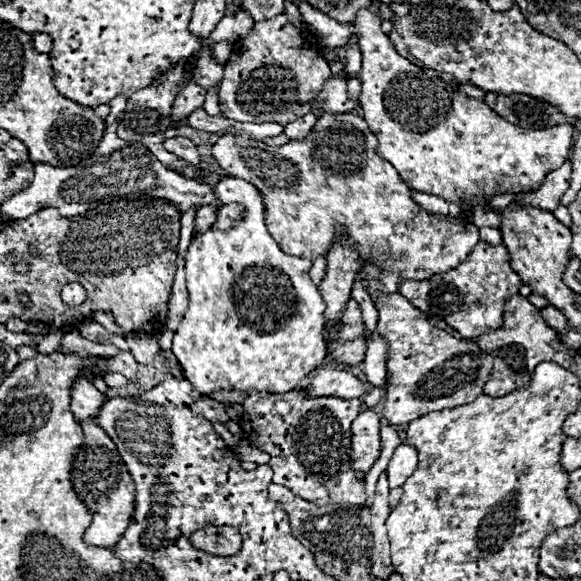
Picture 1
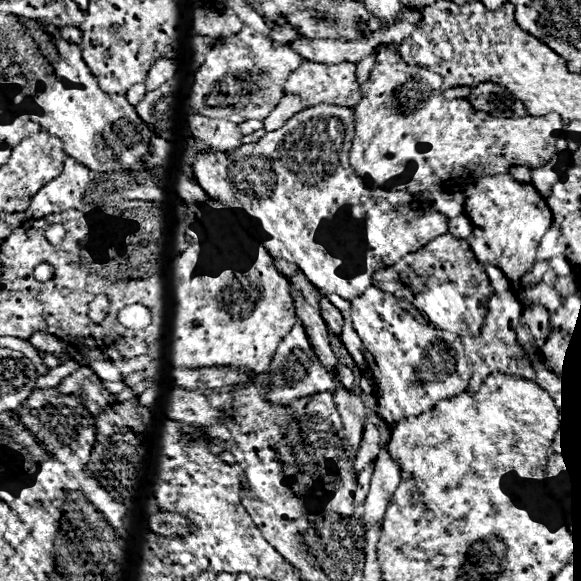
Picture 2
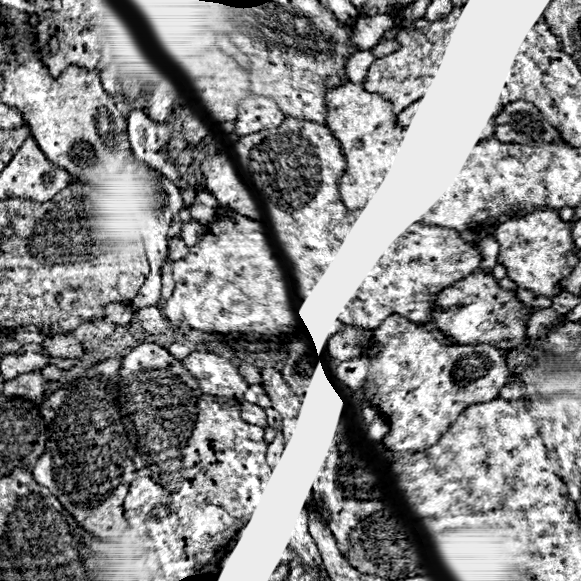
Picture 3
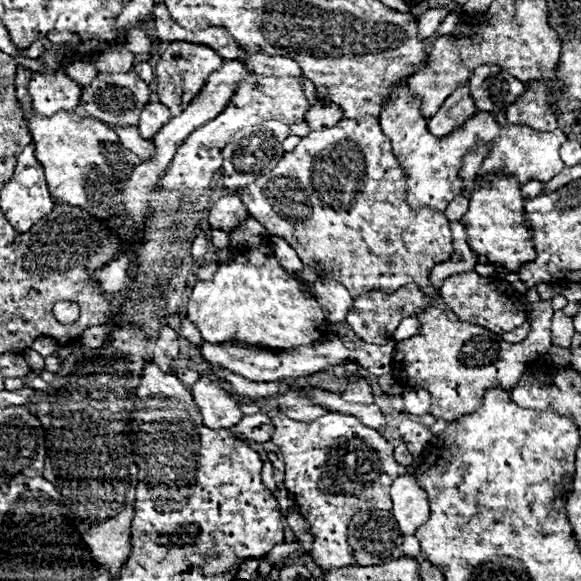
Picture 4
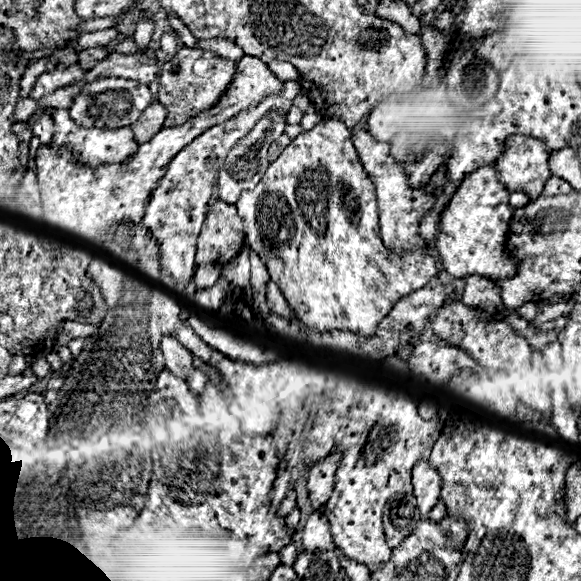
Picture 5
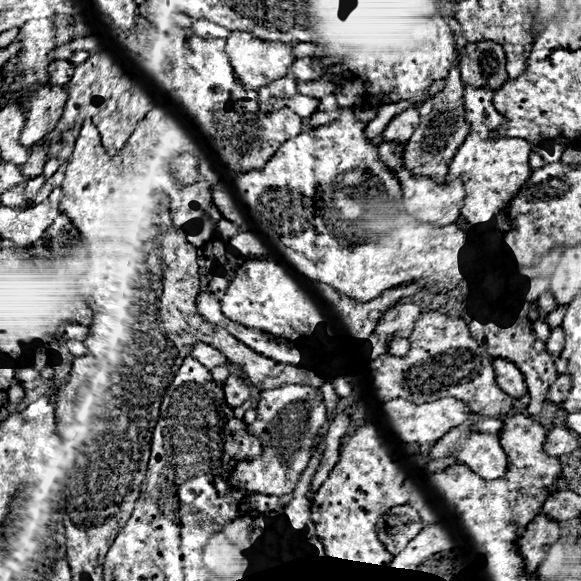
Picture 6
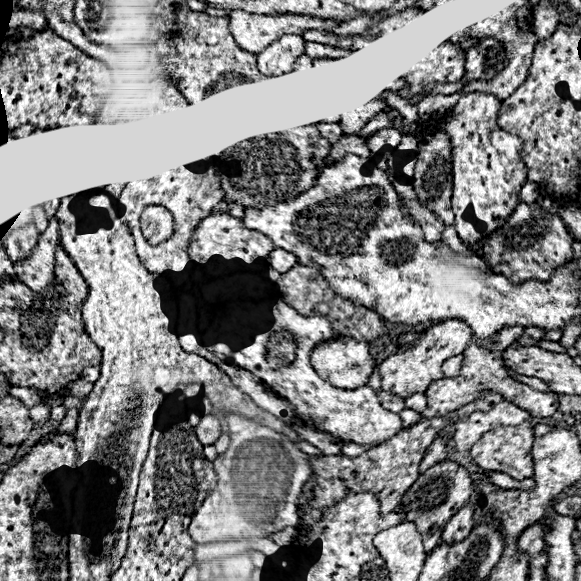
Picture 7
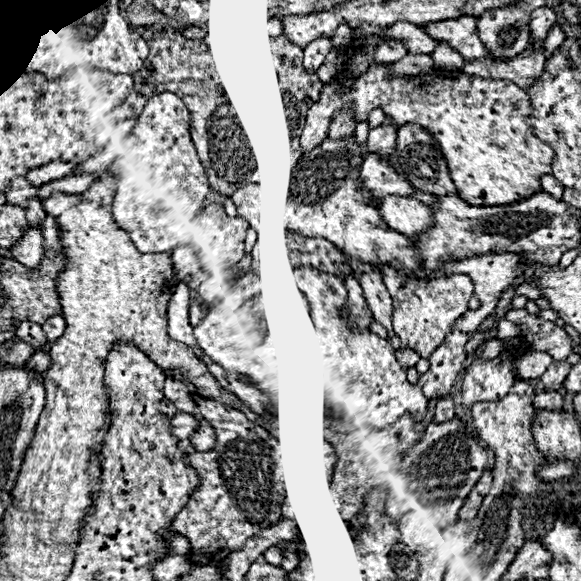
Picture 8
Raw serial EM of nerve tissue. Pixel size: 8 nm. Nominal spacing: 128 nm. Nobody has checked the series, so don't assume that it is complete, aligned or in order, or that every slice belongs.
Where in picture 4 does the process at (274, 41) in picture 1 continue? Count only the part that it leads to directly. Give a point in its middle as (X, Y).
(264, 98)

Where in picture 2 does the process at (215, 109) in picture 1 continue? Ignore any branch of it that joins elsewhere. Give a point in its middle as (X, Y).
(224, 136)

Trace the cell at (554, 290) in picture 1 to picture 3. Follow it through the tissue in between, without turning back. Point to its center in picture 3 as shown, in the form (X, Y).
(537, 245)

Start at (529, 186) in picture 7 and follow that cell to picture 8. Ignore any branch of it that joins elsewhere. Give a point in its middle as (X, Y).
(553, 187)

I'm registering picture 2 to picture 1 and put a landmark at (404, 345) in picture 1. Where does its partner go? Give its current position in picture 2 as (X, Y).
(379, 332)

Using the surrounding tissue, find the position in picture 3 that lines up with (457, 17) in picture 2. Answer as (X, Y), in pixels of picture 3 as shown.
(423, 31)

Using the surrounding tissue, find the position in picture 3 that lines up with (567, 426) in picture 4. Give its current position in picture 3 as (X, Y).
(572, 438)

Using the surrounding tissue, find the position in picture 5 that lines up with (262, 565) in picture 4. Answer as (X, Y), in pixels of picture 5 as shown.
(282, 568)

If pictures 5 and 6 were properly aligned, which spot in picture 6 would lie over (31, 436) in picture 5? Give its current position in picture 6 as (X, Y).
(39, 458)

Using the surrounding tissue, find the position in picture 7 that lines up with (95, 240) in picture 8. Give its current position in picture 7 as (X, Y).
(108, 259)

